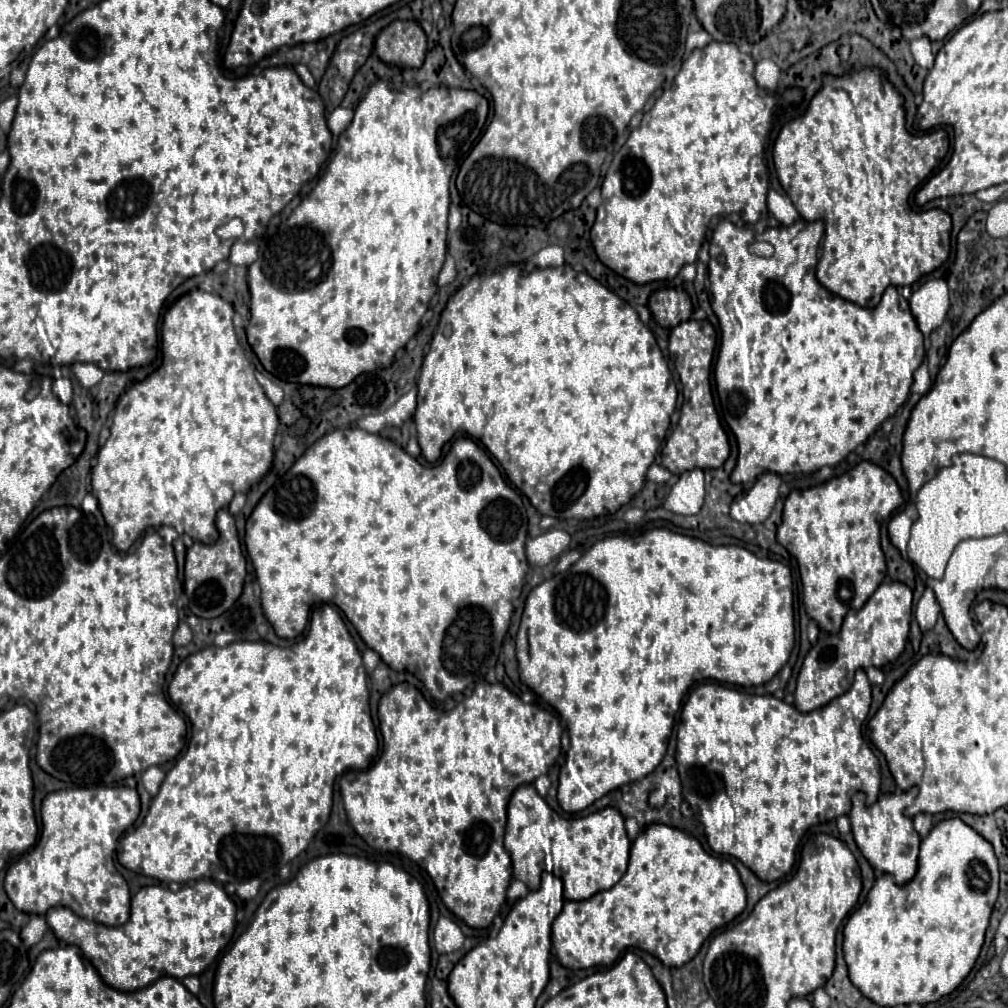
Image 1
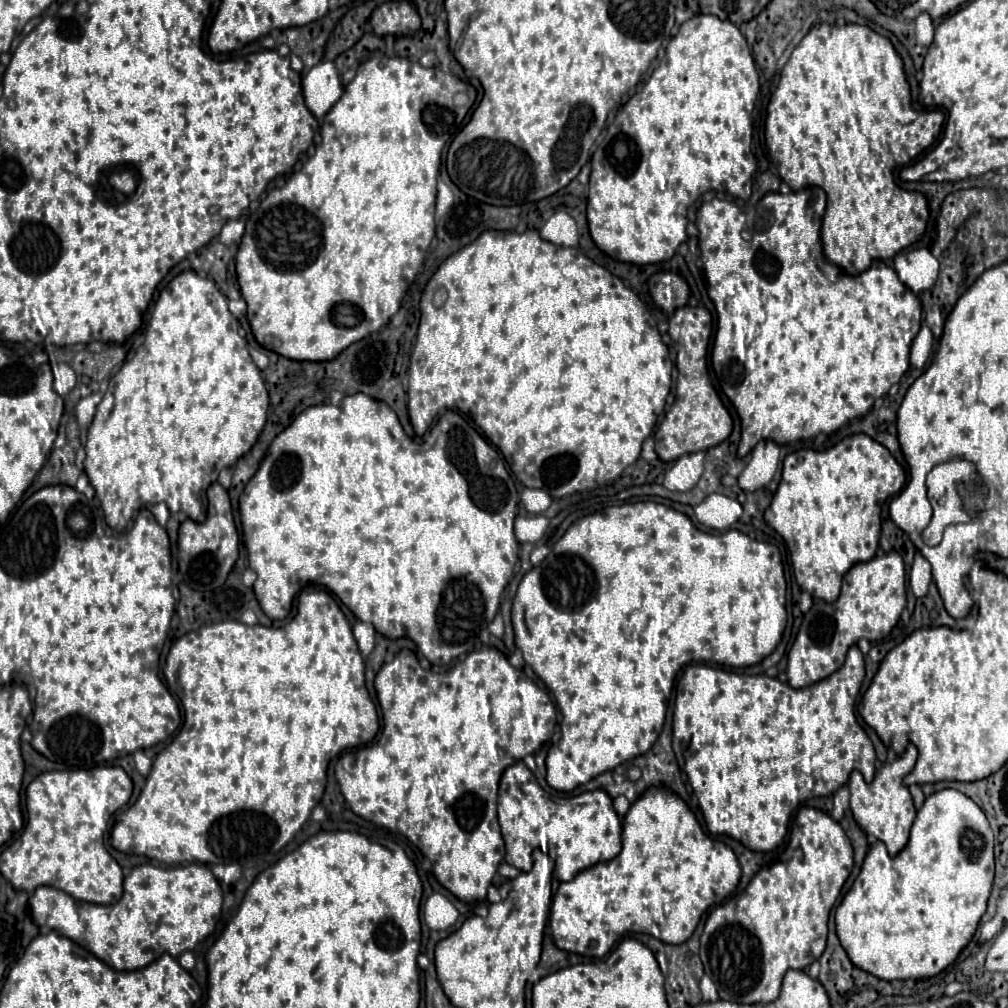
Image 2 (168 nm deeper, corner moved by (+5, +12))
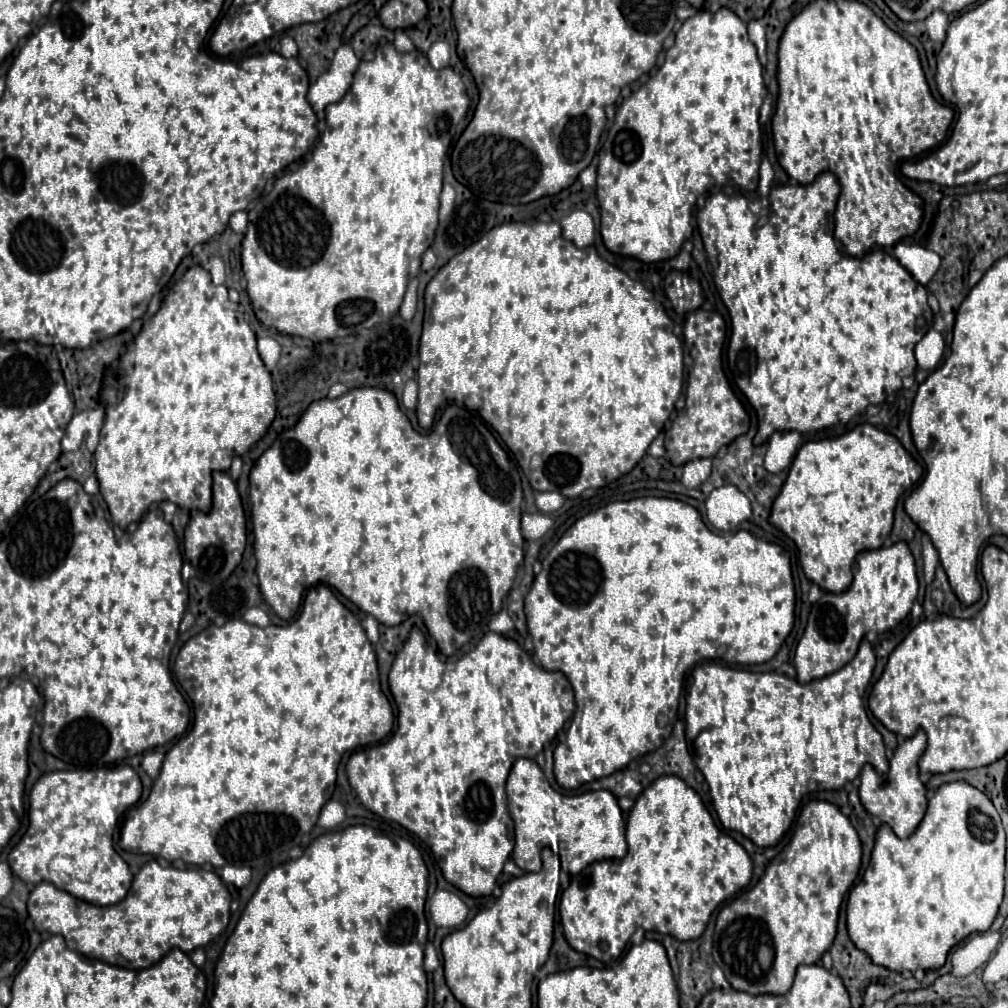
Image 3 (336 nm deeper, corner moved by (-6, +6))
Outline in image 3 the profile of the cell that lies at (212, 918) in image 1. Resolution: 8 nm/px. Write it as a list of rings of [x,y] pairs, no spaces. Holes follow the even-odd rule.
[[[156,860],[144,864],[140,872],[134,876],[132,886],[126,898],[112,906],[94,906],[90,902],[78,900],[72,894],[56,888],[52,882],[40,882],[28,896],[28,914],[38,932],[62,934],[66,946],[82,956],[102,960],[114,966],[142,970],[158,962],[168,950],[180,948],[184,952],[192,952],[196,948],[206,946],[212,938],[216,938],[228,924],[230,918],[230,894],[222,880],[212,870],[178,870],[178,868],[162,868]]]

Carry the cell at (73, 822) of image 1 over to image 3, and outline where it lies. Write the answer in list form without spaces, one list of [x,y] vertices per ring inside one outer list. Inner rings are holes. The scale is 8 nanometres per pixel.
[[[128,764],[94,770],[58,770],[42,774],[28,796],[28,830],[20,842],[10,850],[8,864],[12,872],[26,884],[52,882],[56,888],[70,892],[72,896],[96,904],[118,904],[132,884],[128,864],[113,848],[113,833],[124,814],[140,800],[142,784],[138,774]]]

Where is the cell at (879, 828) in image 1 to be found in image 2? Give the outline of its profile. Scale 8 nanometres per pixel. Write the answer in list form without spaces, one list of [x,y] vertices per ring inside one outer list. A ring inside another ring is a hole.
[[[909,744],[903,756],[899,756],[895,762],[883,764],[881,772],[875,776],[875,780],[871,784],[867,784],[859,772],[853,772],[849,778],[851,812],[853,812],[855,822],[861,826],[861,830],[865,834],[871,834],[877,840],[881,840],[887,846],[891,856],[897,856],[897,852],[901,852],[901,848],[905,848],[905,844],[909,840],[909,828],[913,826],[913,820],[917,814],[911,794],[903,784],[903,778],[913,770],[915,762],[917,762],[917,748],[913,744]]]

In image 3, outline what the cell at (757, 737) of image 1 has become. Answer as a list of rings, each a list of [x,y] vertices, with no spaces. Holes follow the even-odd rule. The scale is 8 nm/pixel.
[[[864,638],[856,656],[846,666],[828,674],[828,678],[818,678],[818,680],[812,680],[808,684],[798,684],[794,678],[788,678],[786,674],[778,674],[778,672],[748,672],[748,670],[736,670],[736,668],[720,666],[714,662],[698,664],[692,670],[692,686],[690,686],[688,696],[686,696],[686,738],[688,738],[688,744],[692,744],[692,748],[694,748],[692,754],[694,754],[694,762],[696,762],[698,770],[706,776],[716,814],[718,814],[724,828],[742,832],[756,846],[774,846],[788,832],[788,828],[796,816],[796,810],[808,792],[816,792],[816,790],[824,790],[824,788],[830,788],[830,790],[842,788],[846,782],[854,780],[860,774],[864,764],[872,764],[880,774],[888,772],[888,760],[886,760],[882,736],[872,726],[872,722],[868,720],[868,714],[864,708],[864,692],[870,685],[872,670],[874,670],[875,665],[875,650],[872,644]]]

